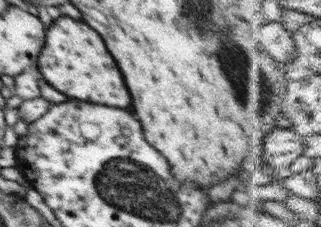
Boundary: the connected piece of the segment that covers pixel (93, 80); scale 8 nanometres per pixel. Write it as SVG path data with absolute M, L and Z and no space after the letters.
M60 16L50 26L50 30L46 32L46 44L38 58L38 68L44 80L66 96L116 108L126 108L130 104L130 94L120 70L116 68L116 62L112 60L100 36L80 20Z

